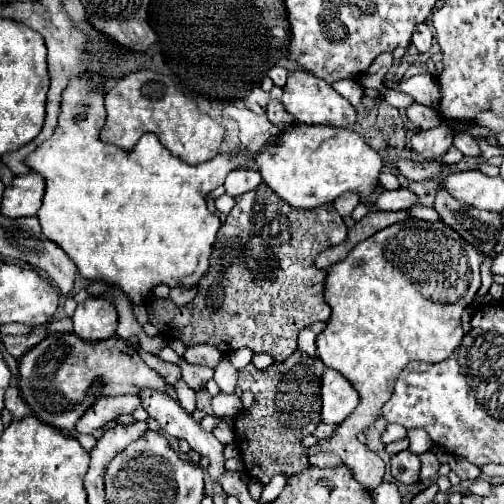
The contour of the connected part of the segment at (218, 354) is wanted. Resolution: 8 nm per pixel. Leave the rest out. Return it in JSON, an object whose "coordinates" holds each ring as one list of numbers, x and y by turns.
{"coordinates":[[194,345,194,347,188,347,186,353,184,353,184,359,188,363,196,363,196,365,206,365,206,367,216,367,220,361,222,361,222,351,212,347,212,345]]}

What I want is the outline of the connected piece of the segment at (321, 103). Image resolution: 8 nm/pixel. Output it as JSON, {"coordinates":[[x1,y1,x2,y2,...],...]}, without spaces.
{"coordinates":[[296,69,288,75,284,95,280,101,286,107,286,111,290,111,296,117,298,123,332,125,332,127,342,127,342,129,356,123,356,109,352,107,352,103,346,97,342,97,340,93,336,93,330,83,326,83,324,79,320,79,312,73,306,73,302,69]]}

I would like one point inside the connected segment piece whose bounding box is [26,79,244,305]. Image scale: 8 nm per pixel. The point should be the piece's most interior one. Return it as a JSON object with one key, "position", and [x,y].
{"position":[137,219]}

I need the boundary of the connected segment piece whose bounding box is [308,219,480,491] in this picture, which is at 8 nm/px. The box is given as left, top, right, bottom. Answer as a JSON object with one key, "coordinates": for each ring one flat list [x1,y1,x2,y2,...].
{"coordinates":[[420,219,394,223,378,231,376,235,358,243,358,247,352,249,344,261,332,265,328,269,324,291,324,299,332,307,332,315,326,323,326,329,316,339,318,357,326,367,342,373,352,383,360,395,360,405,340,427,336,427,332,437,320,439,318,445,312,445,308,455,316,455,320,451,336,453,352,471,352,475,362,483,362,487,372,491,372,487,380,485,386,465,374,451,370,451,366,445,360,445,358,433,368,429,378,419,382,405,392,395,398,375,408,363,440,363,452,357,464,337,462,313,474,301,478,289,480,257,476,247,462,239,454,229,442,223,428,223]]}

